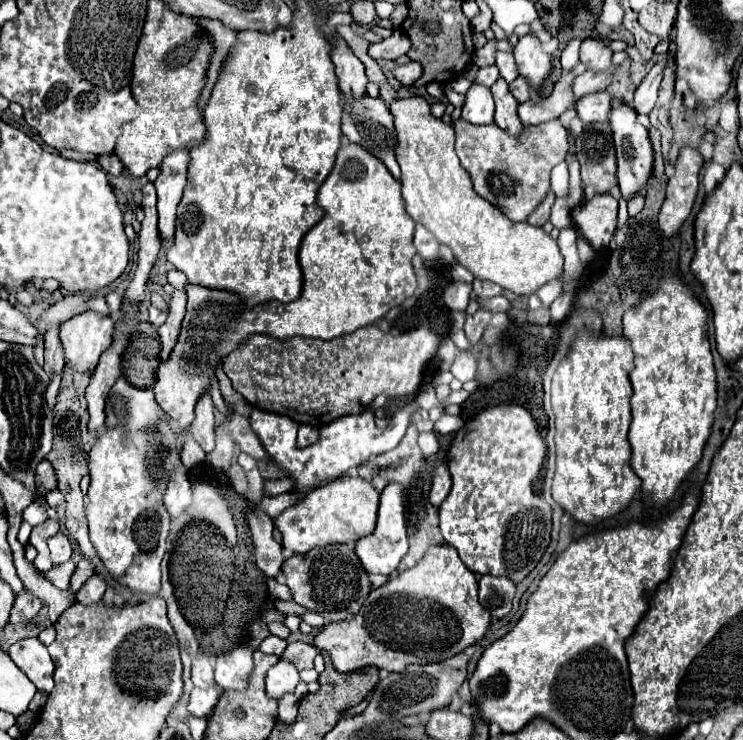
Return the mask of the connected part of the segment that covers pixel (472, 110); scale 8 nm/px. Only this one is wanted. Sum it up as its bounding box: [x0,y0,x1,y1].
[461,83,495,125]

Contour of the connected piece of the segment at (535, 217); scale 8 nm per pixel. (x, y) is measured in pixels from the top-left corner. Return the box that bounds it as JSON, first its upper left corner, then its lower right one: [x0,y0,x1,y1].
[527,193,555,227]

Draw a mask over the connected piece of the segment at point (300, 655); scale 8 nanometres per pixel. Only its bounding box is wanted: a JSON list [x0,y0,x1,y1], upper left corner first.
[283,643,317,671]

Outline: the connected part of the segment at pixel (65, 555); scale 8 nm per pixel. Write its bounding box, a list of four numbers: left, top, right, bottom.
[49,533,73,565]

